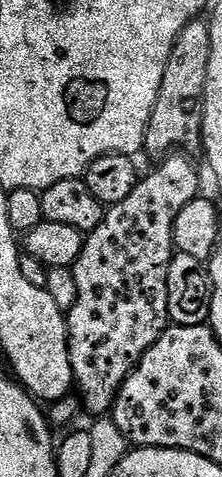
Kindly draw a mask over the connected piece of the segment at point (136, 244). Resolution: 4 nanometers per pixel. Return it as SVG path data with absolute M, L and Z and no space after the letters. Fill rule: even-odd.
M171 155L161 158L155 164L158 166L147 177L145 174L139 180L138 186L132 191L132 195L128 195L128 199L124 199L120 203L109 206L100 227L96 227L91 233L85 234L80 259L76 259L76 263L72 266L76 279L78 301L66 313L66 334L70 337L70 362L74 372L74 384L77 392L82 392L80 405L85 412L87 409L90 413L98 413L94 415L106 415L113 410L114 398L118 396L120 386L126 382L130 372L138 366L139 359L150 350L152 343L156 343L156 339L160 339L162 332L171 324L170 312L168 311L168 267L176 252L174 248L176 218L180 215L180 211L184 211L184 207L188 207L188 203L192 203L200 196L201 189L198 188L202 185L201 179L198 178L198 169L190 160L191 158L186 155Z

